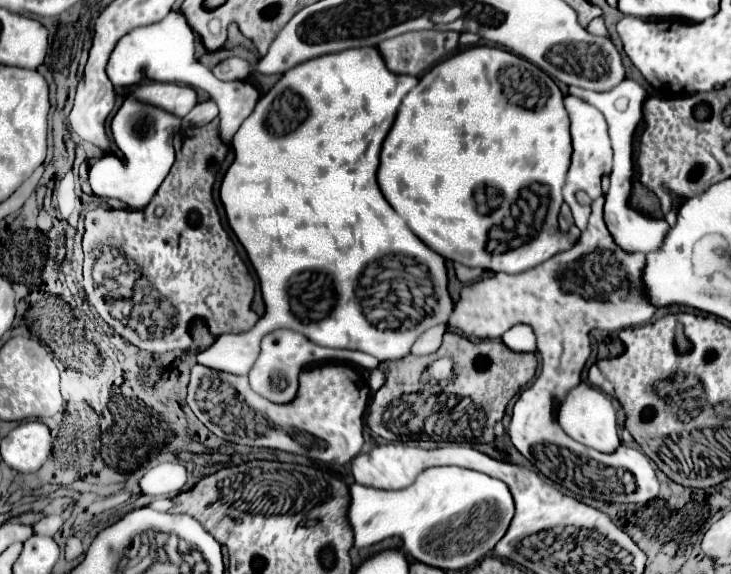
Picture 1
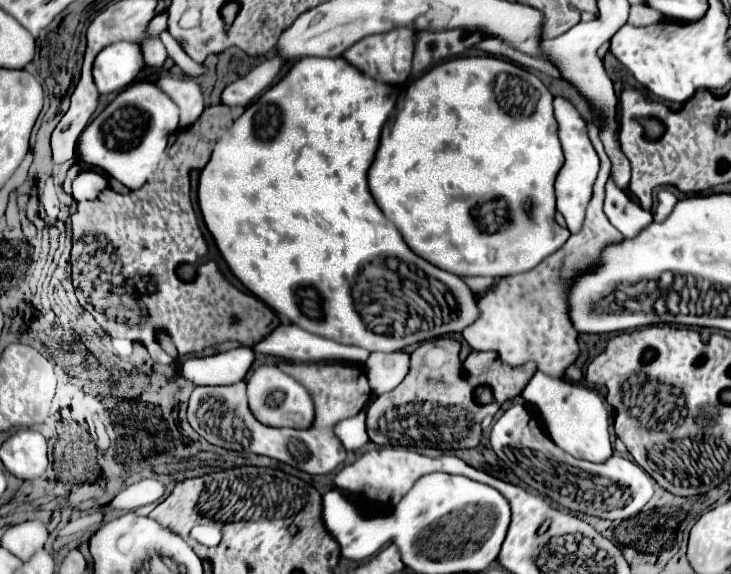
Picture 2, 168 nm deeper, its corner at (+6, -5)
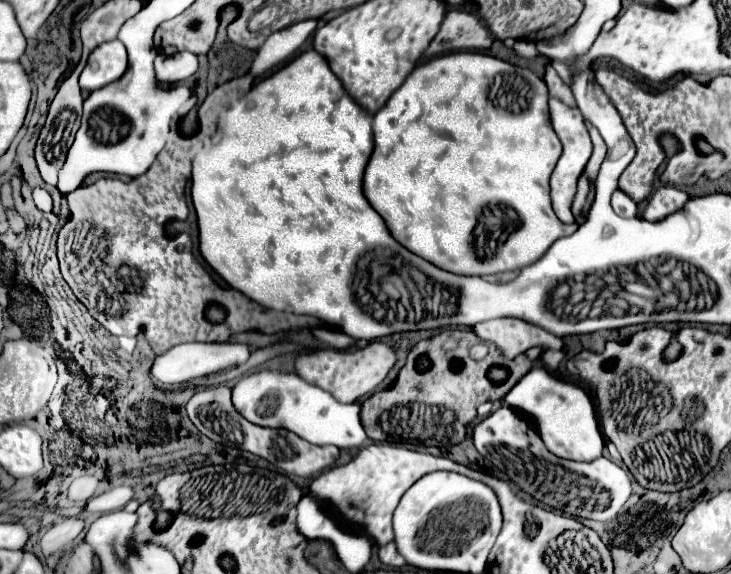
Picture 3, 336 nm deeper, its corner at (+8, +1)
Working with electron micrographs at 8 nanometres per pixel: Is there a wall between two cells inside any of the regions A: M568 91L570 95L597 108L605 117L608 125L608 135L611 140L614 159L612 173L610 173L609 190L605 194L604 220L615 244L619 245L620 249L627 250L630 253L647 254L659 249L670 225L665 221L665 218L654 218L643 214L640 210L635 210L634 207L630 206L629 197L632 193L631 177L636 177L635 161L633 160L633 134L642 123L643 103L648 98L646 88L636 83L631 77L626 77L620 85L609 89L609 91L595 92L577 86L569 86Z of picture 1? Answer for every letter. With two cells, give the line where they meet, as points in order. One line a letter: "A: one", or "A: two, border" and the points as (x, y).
A: one

